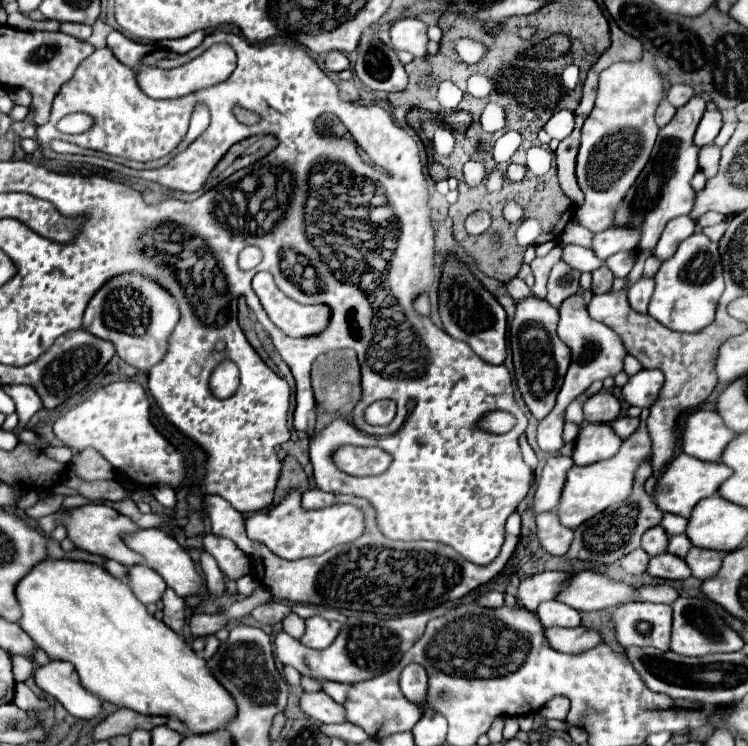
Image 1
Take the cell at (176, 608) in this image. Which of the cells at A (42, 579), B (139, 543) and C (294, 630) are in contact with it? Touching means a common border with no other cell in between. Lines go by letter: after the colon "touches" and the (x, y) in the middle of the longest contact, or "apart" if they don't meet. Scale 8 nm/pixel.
A: touches (171, 628)
B: touches (175, 592)
C: apart

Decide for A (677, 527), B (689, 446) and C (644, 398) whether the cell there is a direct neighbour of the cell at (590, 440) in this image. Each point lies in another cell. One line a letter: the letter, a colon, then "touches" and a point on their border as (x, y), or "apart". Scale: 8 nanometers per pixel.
A: apart
B: apart
C: apart

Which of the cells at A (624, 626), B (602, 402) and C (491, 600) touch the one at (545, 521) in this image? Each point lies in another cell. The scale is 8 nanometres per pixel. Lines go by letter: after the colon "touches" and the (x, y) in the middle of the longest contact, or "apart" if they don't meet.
A: apart
B: apart
C: apart

